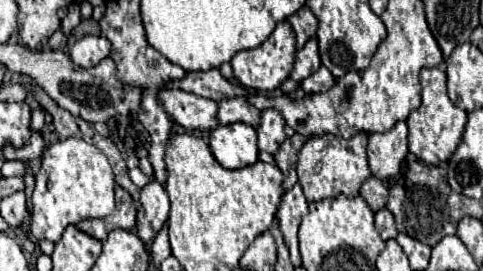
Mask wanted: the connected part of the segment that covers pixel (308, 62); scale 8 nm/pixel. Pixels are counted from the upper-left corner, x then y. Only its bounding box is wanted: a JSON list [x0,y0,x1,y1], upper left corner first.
[291,38,319,84]

